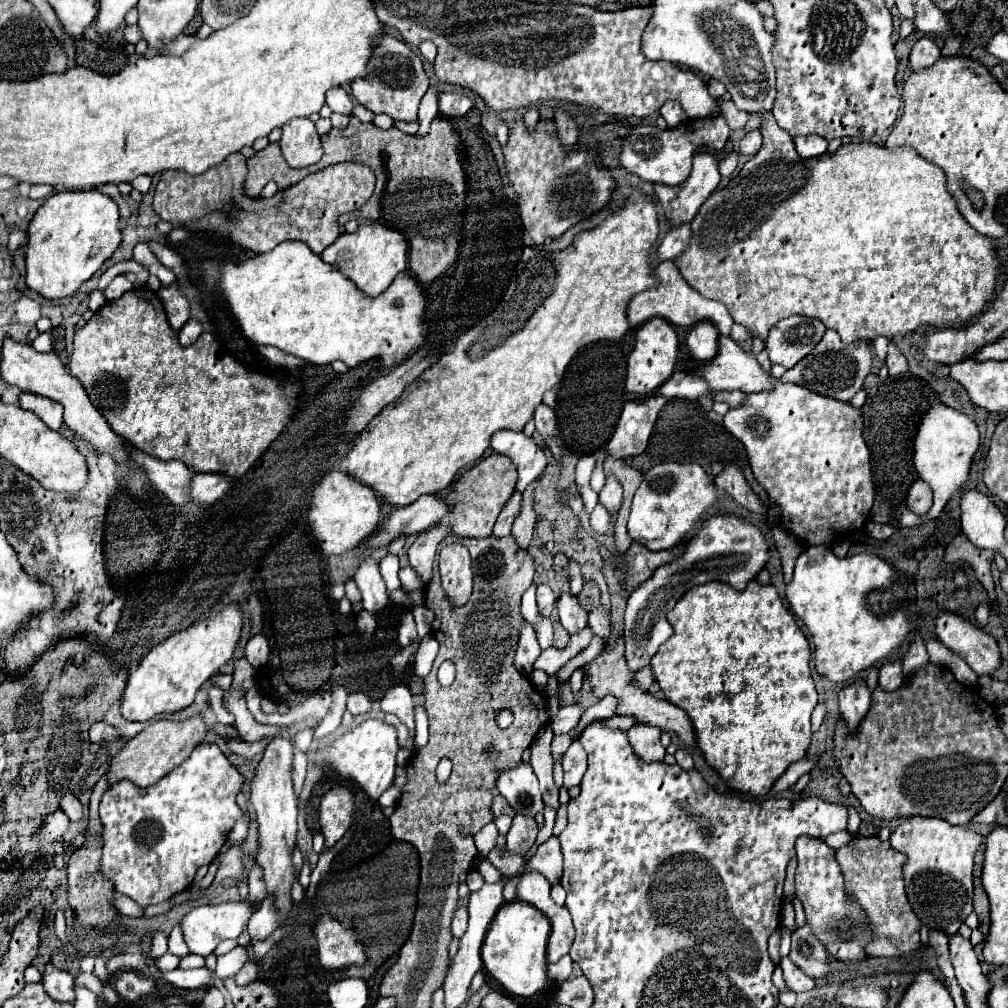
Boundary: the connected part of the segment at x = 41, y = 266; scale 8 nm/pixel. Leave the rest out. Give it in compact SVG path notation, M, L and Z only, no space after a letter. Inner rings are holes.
M56 192L28 226L26 284L48 300L68 298L116 252L122 242L118 204L102 192Z

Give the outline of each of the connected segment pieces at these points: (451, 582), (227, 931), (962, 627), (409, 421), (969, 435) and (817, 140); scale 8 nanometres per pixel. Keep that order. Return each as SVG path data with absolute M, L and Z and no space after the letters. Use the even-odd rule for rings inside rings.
M462 544L444 546L440 550L440 576L448 600L454 606L466 604L472 594L474 579L468 548L462 548Z
M252 874L248 886L250 886L250 894L248 894L246 902L198 906L198 908L194 908L190 914L186 914L182 918L180 924L182 924L182 930L184 930L184 940L186 940L186 944L188 944L188 948L190 948L192 954L210 956L222 940L238 938L242 934L244 926L248 924L248 920L250 920L250 916L254 912L254 902L262 902L262 898L264 898L264 884L260 880L260 874Z
M942 614L936 618L936 634L940 642L964 658L978 676L992 676L1000 668L996 640L970 620L956 614Z
M634 194L622 210L608 216L600 228L582 232L566 250L550 254L540 248L524 248L498 308L464 332L454 350L406 386L398 400L382 408L346 456L346 474L370 486L380 502L390 506L410 506L424 494L436 496L446 490L462 466L484 454L496 430L524 428L544 392L560 384L566 366L580 348L598 340L620 340L626 334L630 328L626 318L630 298L654 288L650 250L656 236L658 216L652 200Z
M940 400L922 408L922 416L920 416L920 422L914 434L914 444L912 444L914 448L912 462L918 476L924 482L928 482L930 488L934 490L934 506L930 510L932 518L938 518L946 502L950 500L950 496L966 484L972 456L976 454L978 444L980 444L978 426L970 416L946 406Z
M794 136L794 144L802 158L820 156L828 148L828 142L822 136Z

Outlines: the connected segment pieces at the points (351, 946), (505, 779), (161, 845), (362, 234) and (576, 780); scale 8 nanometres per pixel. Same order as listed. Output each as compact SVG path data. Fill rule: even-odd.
M322 916L314 928L318 940L318 956L324 968L346 968L352 964L364 964L366 954L356 940L354 928L344 928L338 920Z
M520 762L514 768L498 770L496 788L518 814L536 816L540 810L544 810L538 778L530 762Z
M202 742L194 748L188 760L168 772L154 786L138 788L132 782L122 780L106 788L100 802L100 820L104 824L102 870L108 880L116 884L116 892L130 896L136 904L146 908L188 890L198 868L210 864L218 856L230 828L244 814L236 804L236 796L242 792L244 780L246 778L216 744Z
M380 220L364 222L356 228L356 232L340 234L338 240L322 252L322 260L350 276L350 280L368 296L378 296L402 270L408 268L408 242L398 230Z
M574 742L566 754L562 756L562 768L564 768L564 786L572 788L576 784L580 784L588 764L586 764L586 750L582 748L580 742Z

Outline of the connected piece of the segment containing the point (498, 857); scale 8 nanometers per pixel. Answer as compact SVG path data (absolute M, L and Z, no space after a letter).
M494 848L490 854L488 854L488 860L500 870L500 872L506 872L506 876L512 876L518 872L518 868L522 866L522 858L518 854L510 854L508 850L502 850L502 848Z

